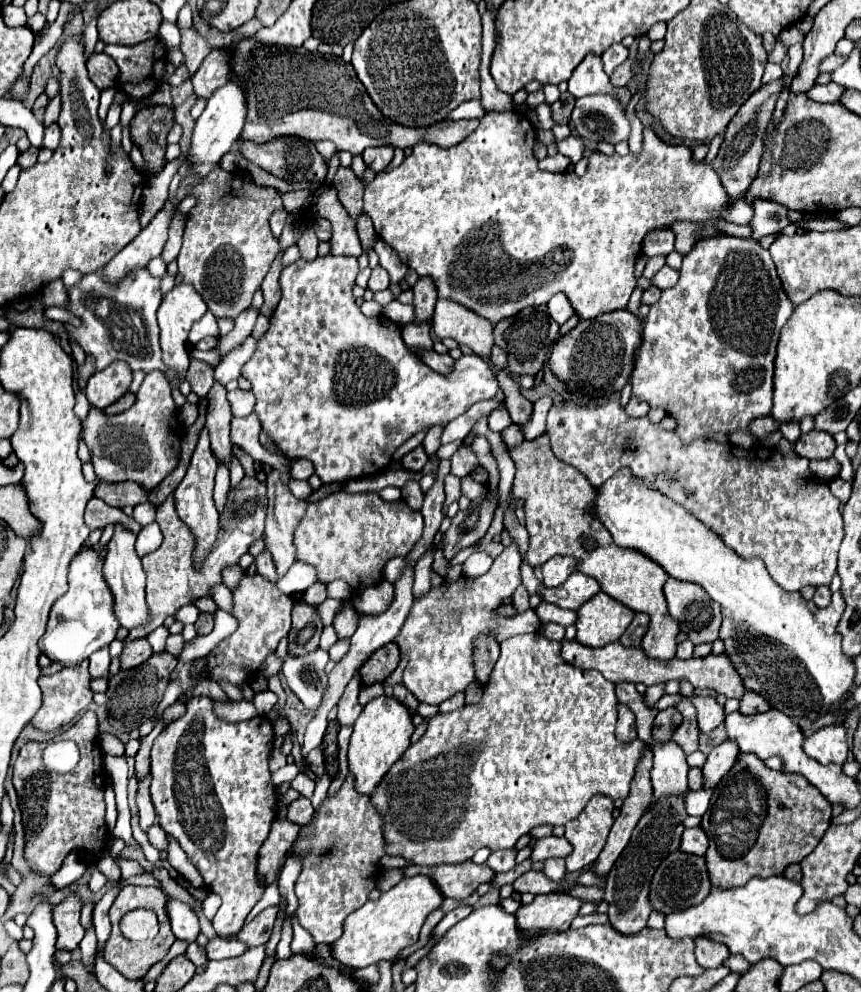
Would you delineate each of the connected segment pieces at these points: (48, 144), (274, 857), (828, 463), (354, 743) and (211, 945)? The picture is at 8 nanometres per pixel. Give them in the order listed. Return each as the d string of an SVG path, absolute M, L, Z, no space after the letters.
M54 123L54 125L50 125L50 127L46 127L46 133L44 133L44 141L42 141L42 147L46 147L46 149L56 149L58 147L58 143L60 143L60 131L58 131L58 125Z
M276 817L276 821L272 823L270 837L262 843L258 851L258 877L260 881L264 881L264 885L270 885L284 867L286 853L290 851L298 833L300 825L290 823L288 819Z
M830 457L830 459L822 459L822 461L810 461L810 469L818 477L822 477L826 481L832 481L840 473L840 463L834 457Z
M378 697L362 709L360 717L354 723L354 733L350 737L350 747L348 747L348 767L350 775L354 777L354 787L360 795L370 797L374 793L382 777L408 749L412 733L414 725L410 711L406 711L406 707L402 707L392 697Z
M214 937L206 945L208 959L226 959L234 955L242 955L246 951L246 945L240 943L238 939L224 939L224 937Z

